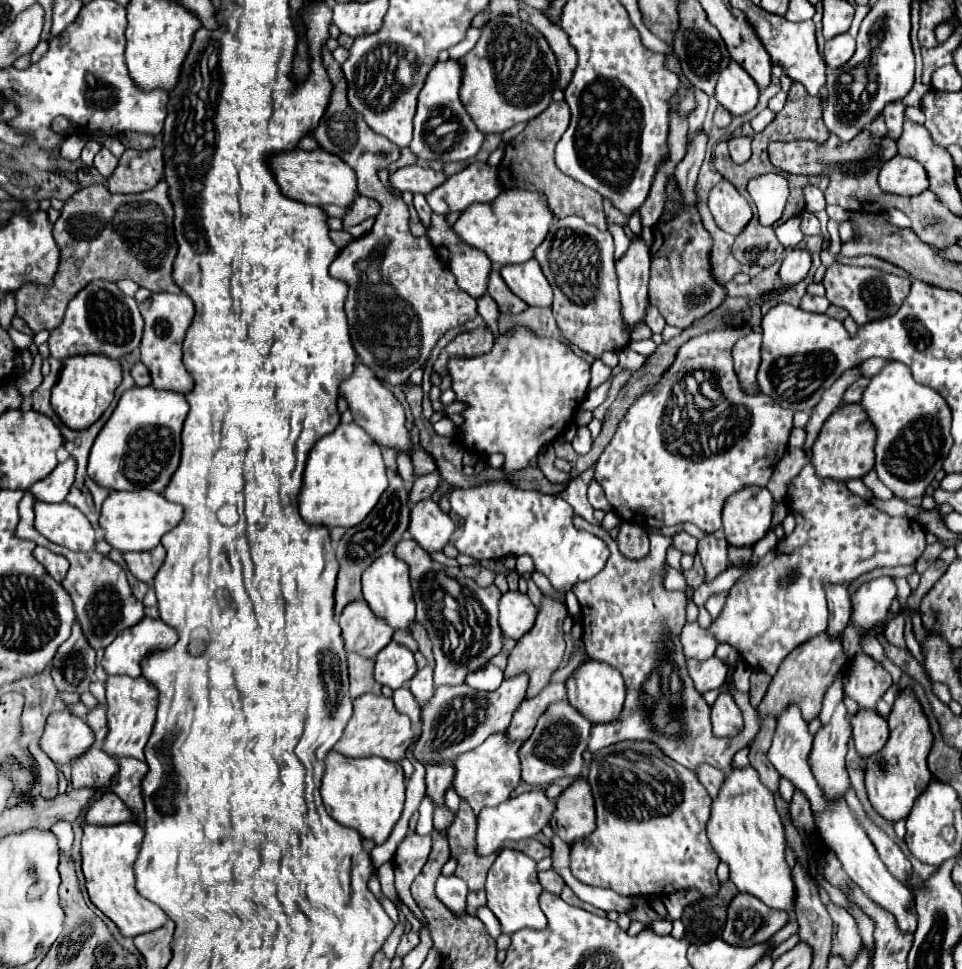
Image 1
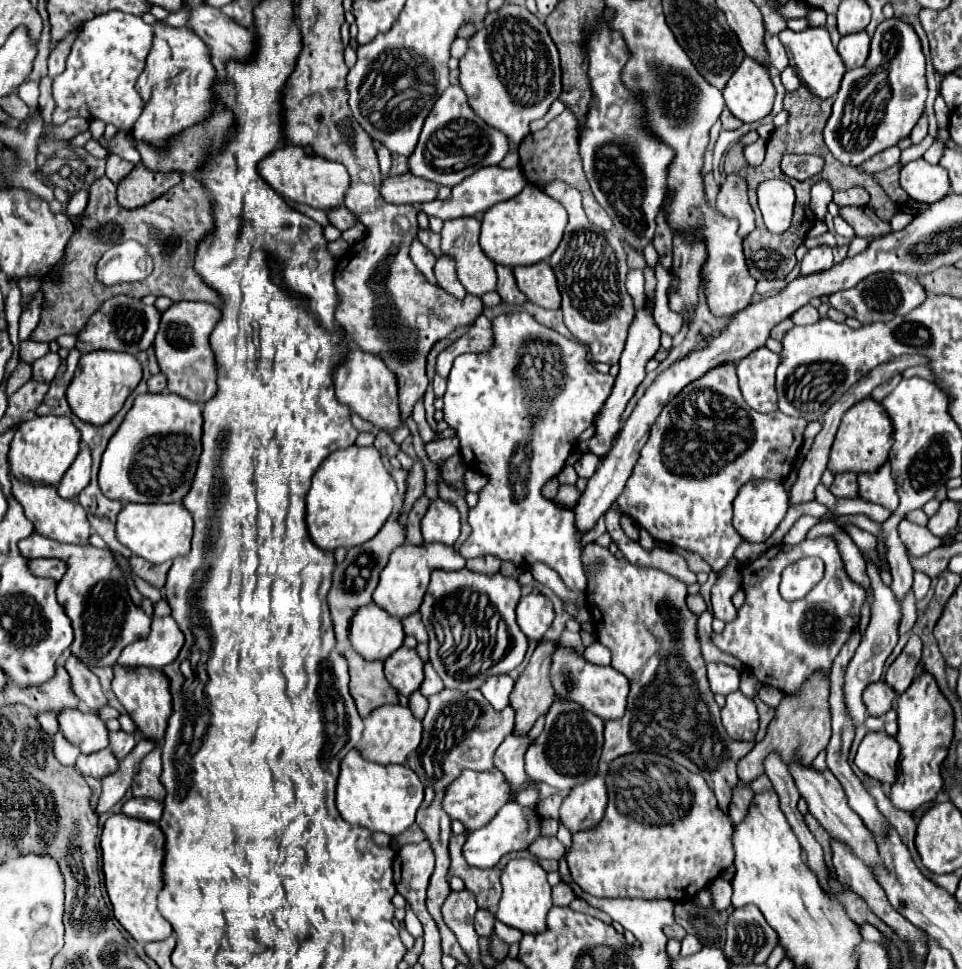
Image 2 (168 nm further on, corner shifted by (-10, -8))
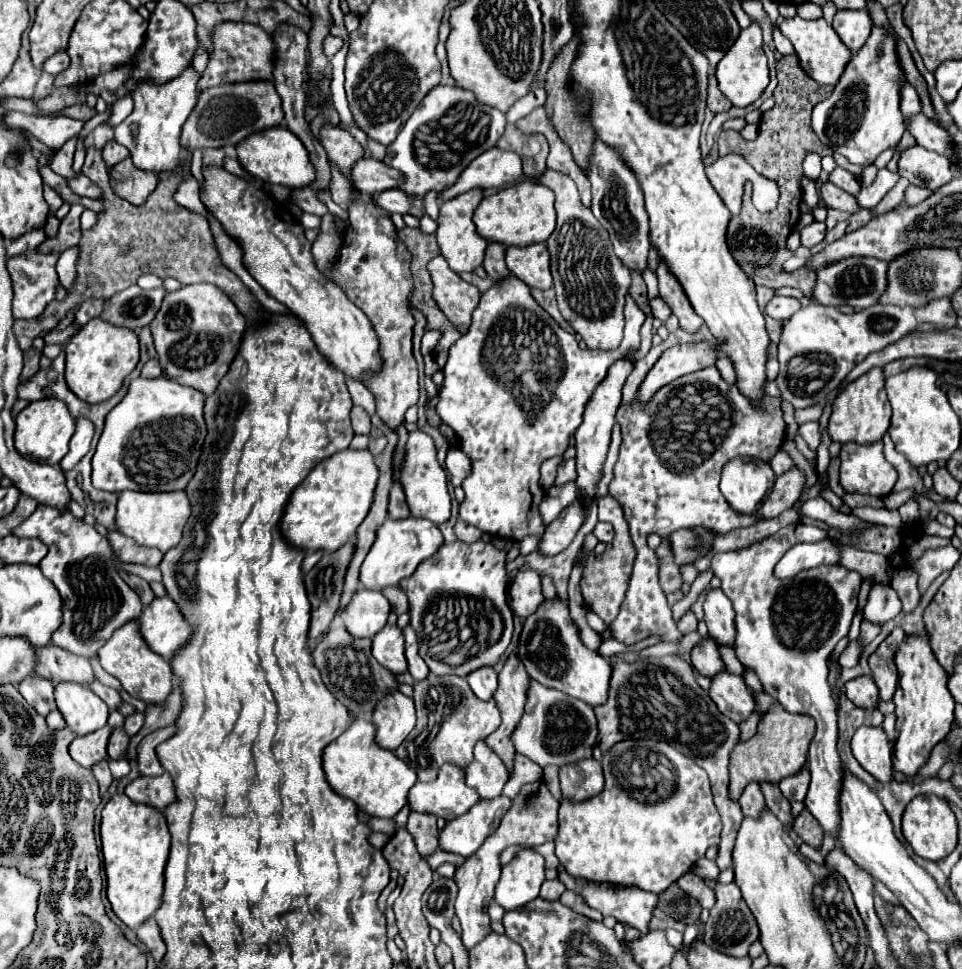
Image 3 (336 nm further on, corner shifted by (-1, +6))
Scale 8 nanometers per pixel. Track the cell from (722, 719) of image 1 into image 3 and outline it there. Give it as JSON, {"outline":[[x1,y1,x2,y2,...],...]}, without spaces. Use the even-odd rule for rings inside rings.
{"outline":[[727,670,711,678,709,696,717,704,719,712,737,724,747,720,755,708,755,700,743,682,743,676,731,674]]}

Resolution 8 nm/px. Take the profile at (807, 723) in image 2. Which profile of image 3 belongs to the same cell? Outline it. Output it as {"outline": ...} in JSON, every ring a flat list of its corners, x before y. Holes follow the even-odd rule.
{"outline":[[781,704,771,706,771,710,759,720,757,734,747,742,739,742,731,752,731,764,729,764,731,800,737,802,743,788,749,782,777,784,783,778,797,774,807,760,807,748,813,736,815,736,815,720,811,720,811,716,791,714]]}

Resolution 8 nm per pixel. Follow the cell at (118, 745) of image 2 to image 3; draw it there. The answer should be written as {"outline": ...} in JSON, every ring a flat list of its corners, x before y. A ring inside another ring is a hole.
{"outline":[[115,728,111,738,109,738,109,746,107,746,107,752,109,752,109,758,111,760,121,760,121,758,127,758,127,744,129,744,129,738,125,734,123,728]]}

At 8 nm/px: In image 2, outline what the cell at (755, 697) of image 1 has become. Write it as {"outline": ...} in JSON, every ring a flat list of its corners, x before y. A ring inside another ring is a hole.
{"outline":[[758,696,754,698,754,702,756,702,758,714,760,714,760,730,758,730,758,734,756,734,756,742,760,742,760,740,764,738,764,734,766,734,766,728,768,728,768,724,770,724,770,720,774,718,774,708,766,706]]}

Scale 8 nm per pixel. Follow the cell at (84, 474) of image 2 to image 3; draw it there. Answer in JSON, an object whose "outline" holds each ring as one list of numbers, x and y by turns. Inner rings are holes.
{"outline":[[77,418,77,430,75,430,71,442,69,442,69,452,61,460,61,468,63,470,73,468,89,452,89,444,91,444,91,438,93,438,93,430,95,430,95,426,91,424,91,420]]}

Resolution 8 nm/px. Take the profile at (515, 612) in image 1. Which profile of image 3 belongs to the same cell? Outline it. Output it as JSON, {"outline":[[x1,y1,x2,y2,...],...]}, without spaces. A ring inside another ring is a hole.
{"outline":[[521,570,509,586,509,598,511,610,517,616,527,618,533,614,545,600,541,594,541,576,535,570]]}

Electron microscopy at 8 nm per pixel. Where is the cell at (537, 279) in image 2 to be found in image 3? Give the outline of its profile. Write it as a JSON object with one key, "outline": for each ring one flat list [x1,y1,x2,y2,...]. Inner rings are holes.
{"outline":[[531,244,531,246,509,246,507,248,507,268,519,280,523,280,529,288,547,290,553,286,553,278,549,272,549,252,547,244]]}

